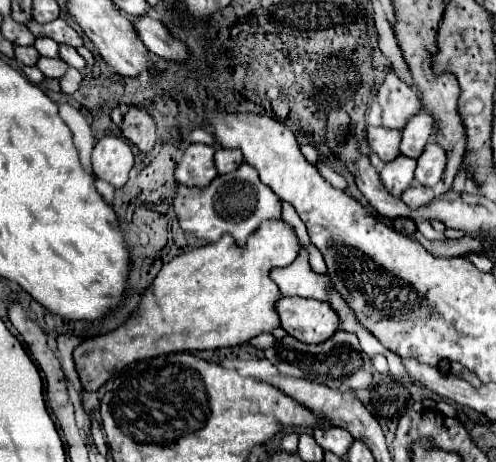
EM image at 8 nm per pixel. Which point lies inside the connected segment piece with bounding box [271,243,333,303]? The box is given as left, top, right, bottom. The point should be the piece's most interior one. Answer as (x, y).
(298, 279)

